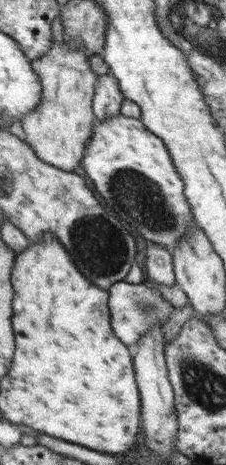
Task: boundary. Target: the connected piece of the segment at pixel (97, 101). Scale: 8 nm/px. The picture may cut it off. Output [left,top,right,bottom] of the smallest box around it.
[92,73,124,119]

